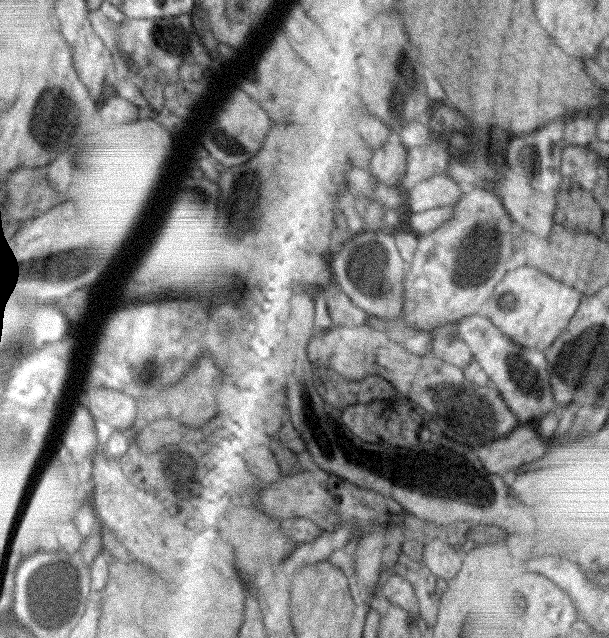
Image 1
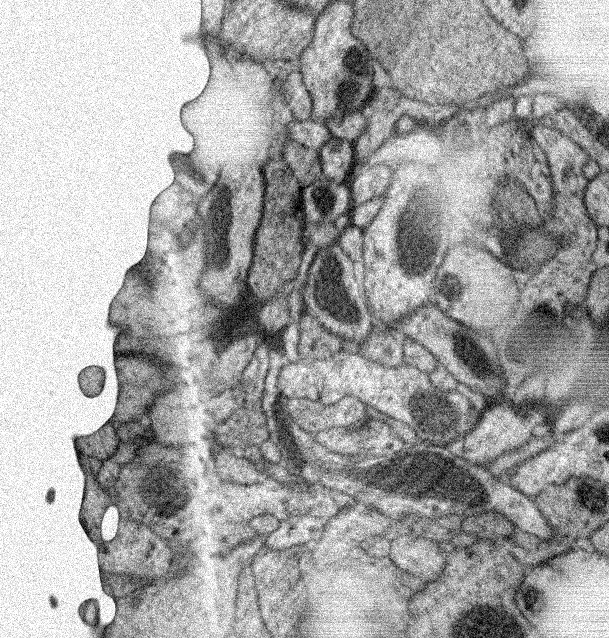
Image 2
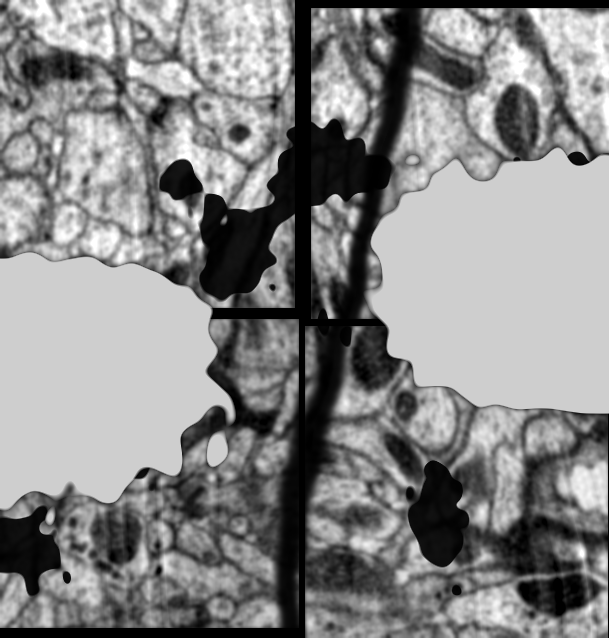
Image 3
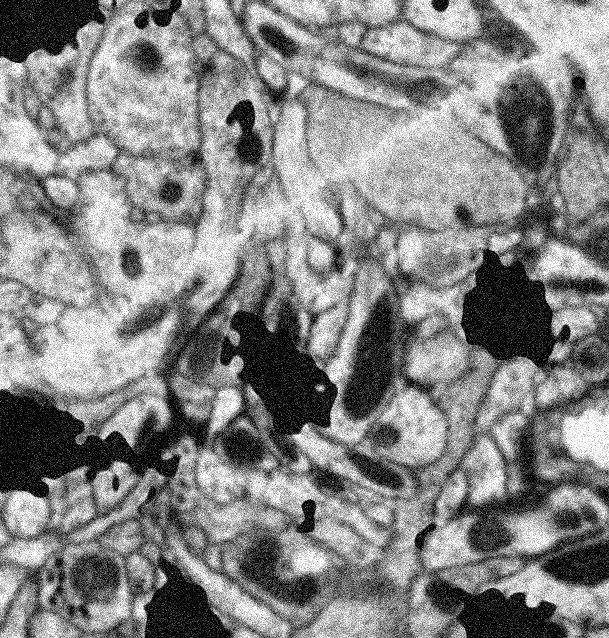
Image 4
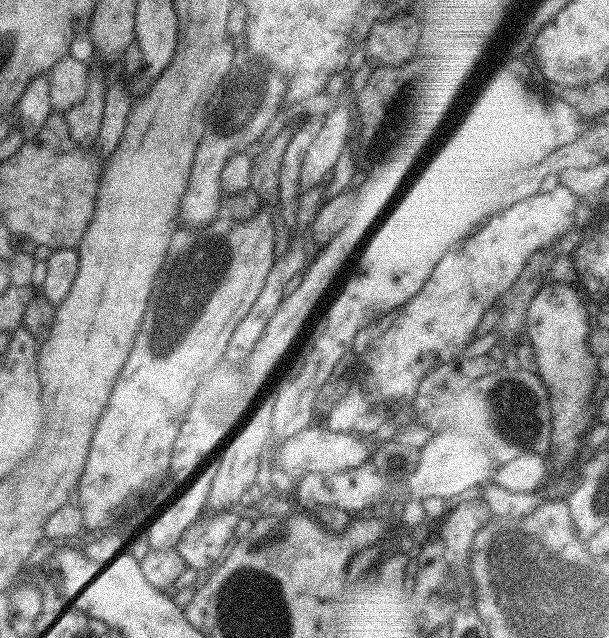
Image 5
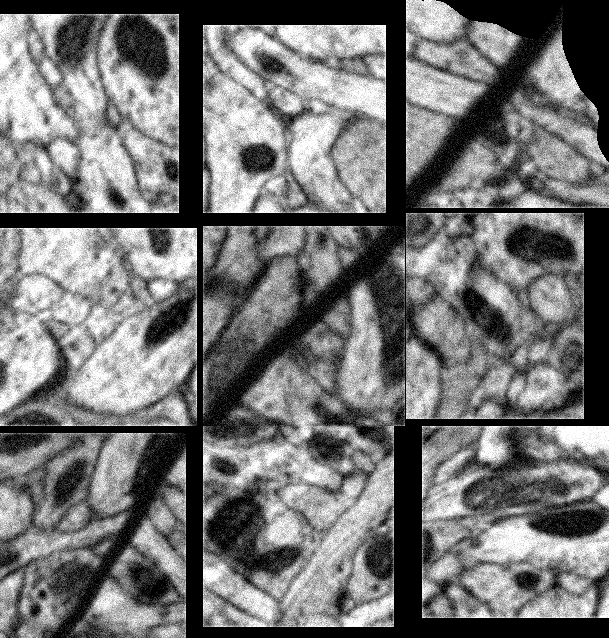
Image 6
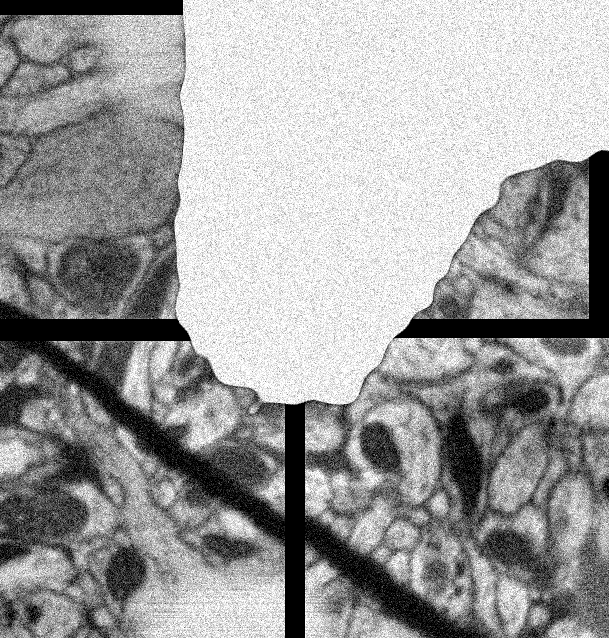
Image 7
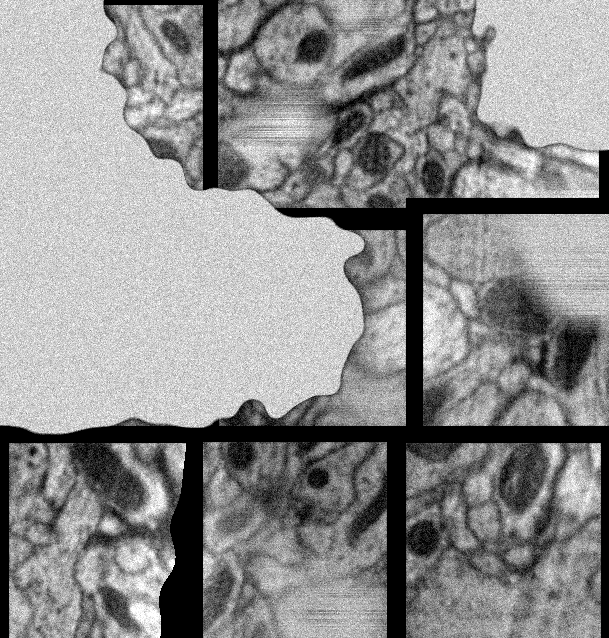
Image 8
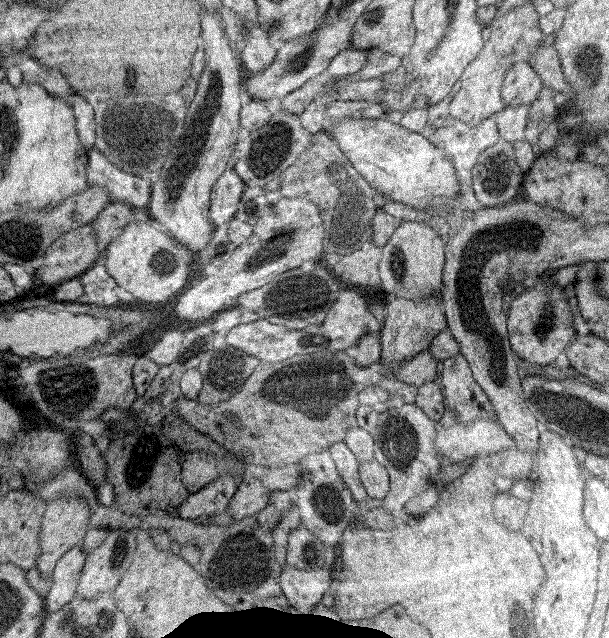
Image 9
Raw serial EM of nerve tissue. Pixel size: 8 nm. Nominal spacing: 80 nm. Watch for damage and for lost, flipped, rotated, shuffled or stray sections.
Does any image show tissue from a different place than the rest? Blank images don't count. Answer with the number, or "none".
5

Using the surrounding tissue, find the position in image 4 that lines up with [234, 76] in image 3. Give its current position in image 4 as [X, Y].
[145, 133]

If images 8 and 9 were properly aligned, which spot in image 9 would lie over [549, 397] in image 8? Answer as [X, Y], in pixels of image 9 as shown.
[152, 232]

